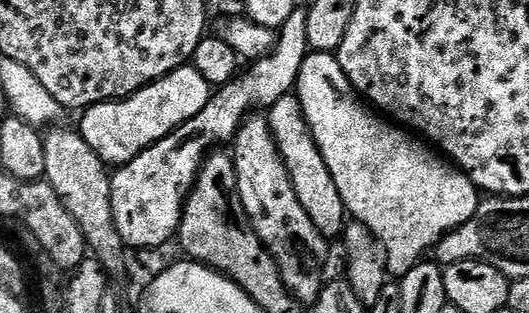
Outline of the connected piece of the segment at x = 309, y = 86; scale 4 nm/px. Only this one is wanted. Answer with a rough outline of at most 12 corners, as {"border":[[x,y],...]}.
{"border":[[335,53],[294,93],[342,195],[405,277],[481,190],[365,104]]}

